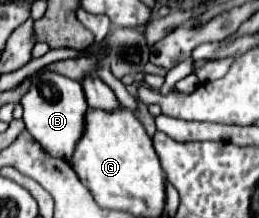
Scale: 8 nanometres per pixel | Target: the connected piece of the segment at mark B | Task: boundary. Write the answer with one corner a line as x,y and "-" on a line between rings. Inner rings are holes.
44,71
32,79
32,87
20,99
24,109
24,123
28,133
48,151
52,157
60,157
70,161
74,147
84,131
84,115
88,111
88,103
82,91
82,85
74,79
68,79
54,71

